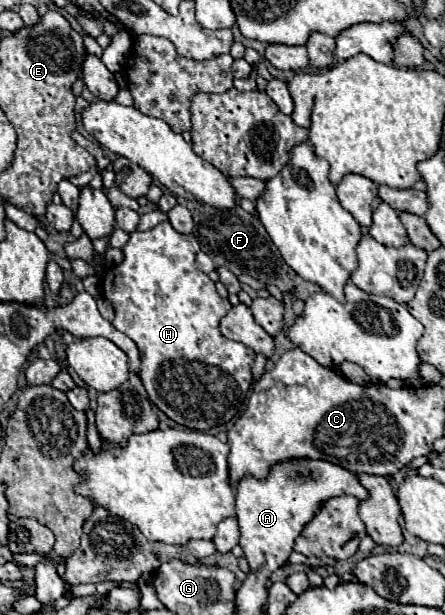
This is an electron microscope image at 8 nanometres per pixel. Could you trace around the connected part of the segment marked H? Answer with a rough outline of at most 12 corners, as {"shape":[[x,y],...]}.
{"shape":[[168,222],[102,278],[114,326],[176,424],[230,422],[254,350]]}

